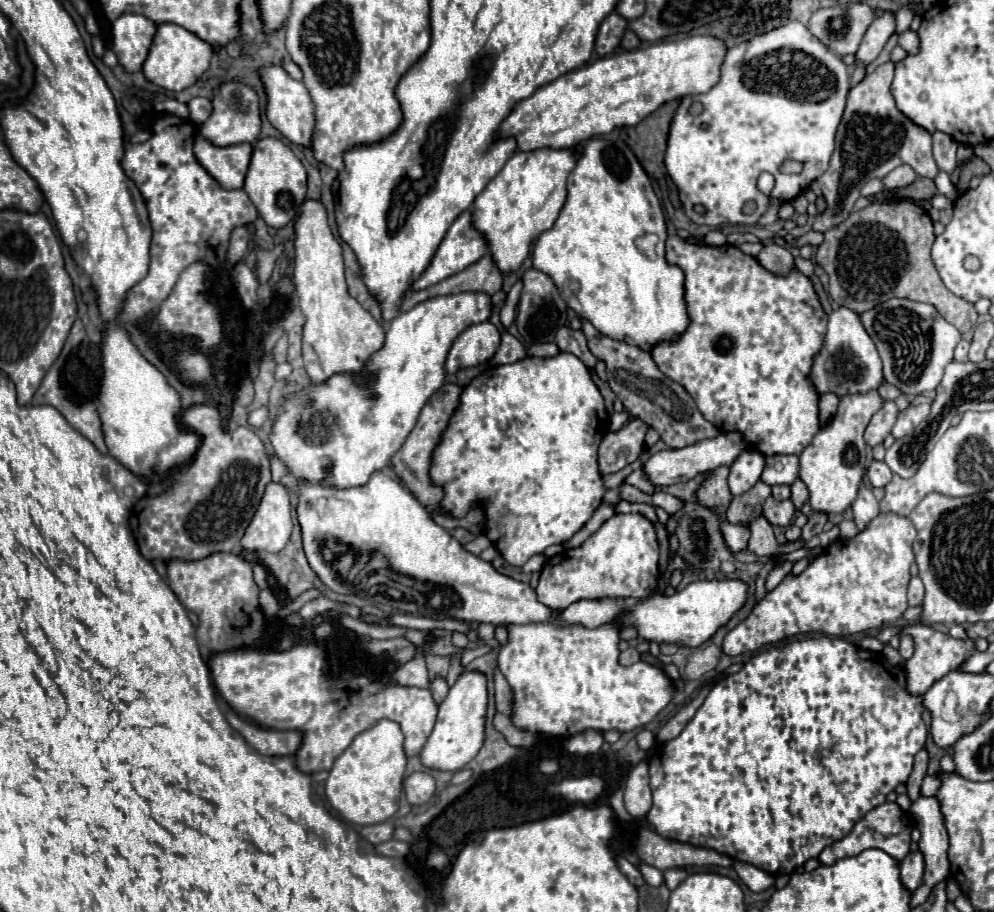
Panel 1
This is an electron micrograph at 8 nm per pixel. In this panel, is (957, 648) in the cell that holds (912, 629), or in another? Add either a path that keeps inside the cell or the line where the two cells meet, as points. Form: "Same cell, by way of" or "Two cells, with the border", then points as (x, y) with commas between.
Same cell, by way of (919, 640), (941, 661), (946, 648)

